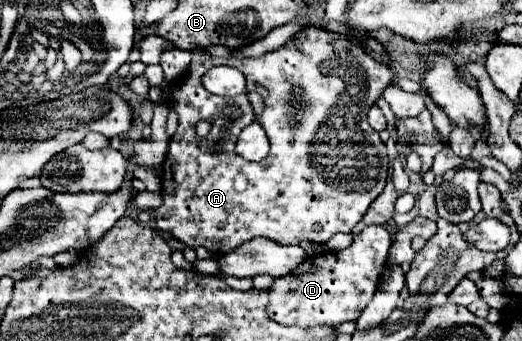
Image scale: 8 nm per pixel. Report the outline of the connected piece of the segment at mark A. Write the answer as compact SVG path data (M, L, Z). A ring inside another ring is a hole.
M305 29L283 47L255 59L219 59L209 57L203 51L193 51L189 71L179 77L183 81L173 83L169 95L169 105L175 107L179 115L179 129L171 137L162 164L161 179L171 186L163 189L163 207L159 211L155 209L157 227L189 247L203 245L217 255L231 253L255 237L265 237L279 245L299 245L301 241L327 243L335 233L351 233L387 181L385 143L379 139L379 133L369 127L367 111L375 105L385 87L393 83L393 73L387 65L371 59L365 53L365 45L367 39L361 37L343 37L323 29ZM207 63L227 63L239 69L247 81L245 93L233 99L211 95L201 83ZM253 91L265 99L265 111L261 113L259 123L271 143L269 155L259 163L245 161L233 149L241 129L255 119L247 99ZM231 103L241 105L243 109L243 117L239 121L221 117L221 109ZM201 119L213 119L207 137L199 137L195 133L195 125ZM223 125L229 129L227 135L223 135ZM213 145L221 145L223 153L211 153L209 147Z

